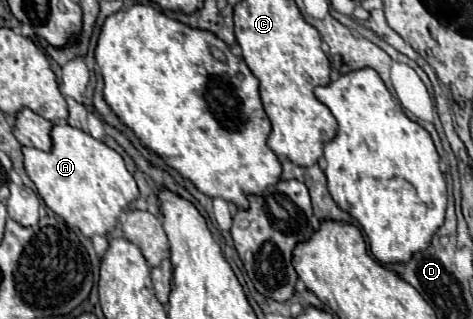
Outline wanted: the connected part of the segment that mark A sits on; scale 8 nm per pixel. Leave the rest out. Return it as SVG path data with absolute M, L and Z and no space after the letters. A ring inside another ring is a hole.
M67 123L53 125L51 141L51 151L23 147L25 171L35 183L37 193L49 209L53 209L67 225L77 227L85 237L109 233L115 227L119 213L139 195L137 183L127 171L123 157L103 141L93 139L89 133Z

